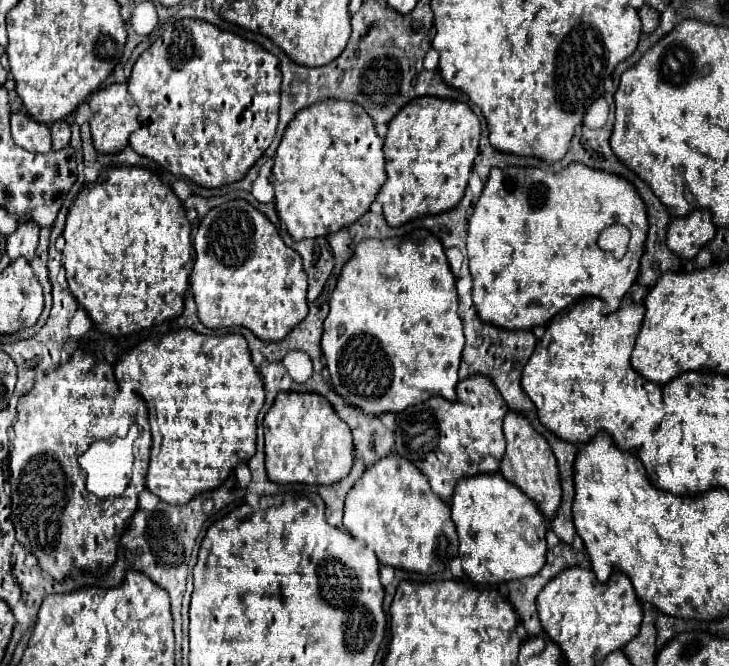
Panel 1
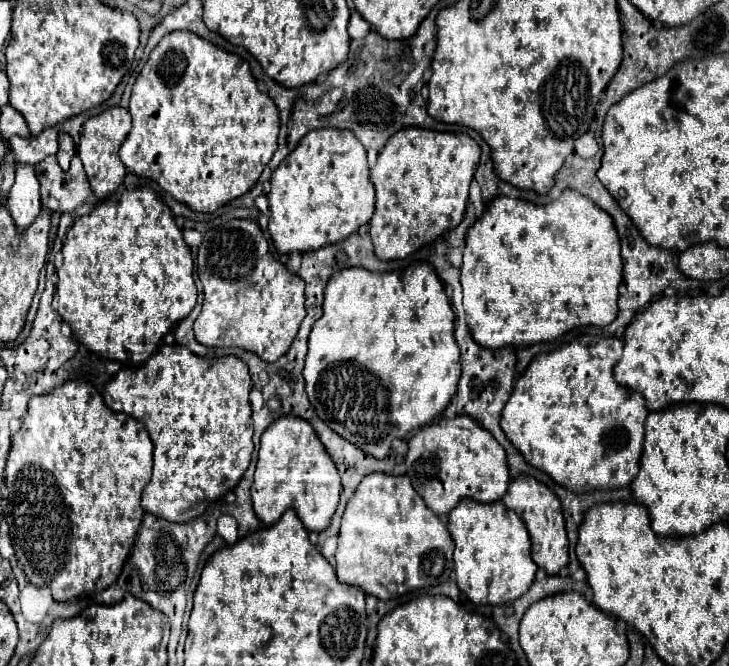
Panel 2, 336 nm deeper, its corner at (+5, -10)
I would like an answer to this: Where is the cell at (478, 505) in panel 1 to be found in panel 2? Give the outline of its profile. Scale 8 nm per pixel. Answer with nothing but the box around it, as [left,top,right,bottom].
[449,500,537,604]

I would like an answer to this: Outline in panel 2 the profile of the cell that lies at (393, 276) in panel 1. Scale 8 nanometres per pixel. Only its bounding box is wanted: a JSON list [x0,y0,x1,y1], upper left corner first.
[303,262,461,458]

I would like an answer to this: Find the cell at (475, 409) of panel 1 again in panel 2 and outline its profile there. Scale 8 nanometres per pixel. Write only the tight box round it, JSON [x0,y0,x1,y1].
[405,416,509,516]

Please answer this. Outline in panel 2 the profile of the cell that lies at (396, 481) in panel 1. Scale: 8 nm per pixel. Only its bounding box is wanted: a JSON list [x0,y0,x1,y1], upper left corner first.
[335,472,455,600]

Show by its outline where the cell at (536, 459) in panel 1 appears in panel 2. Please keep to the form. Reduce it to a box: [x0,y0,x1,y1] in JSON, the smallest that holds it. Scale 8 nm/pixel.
[503,476,569,576]

